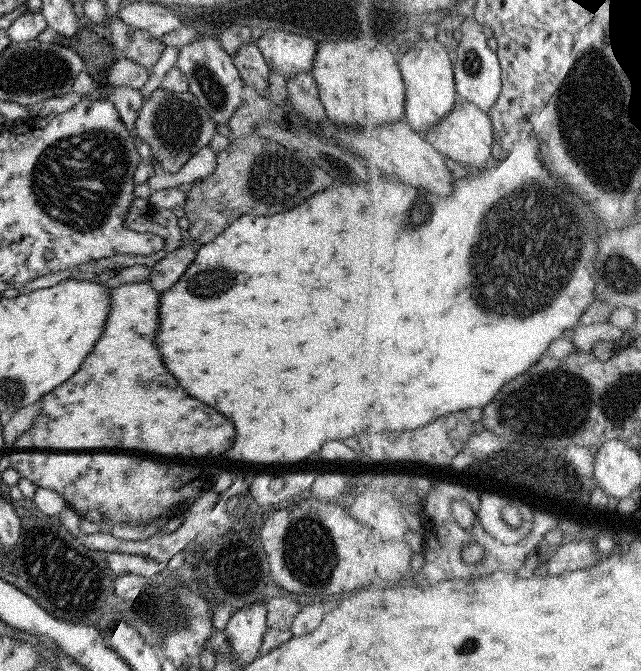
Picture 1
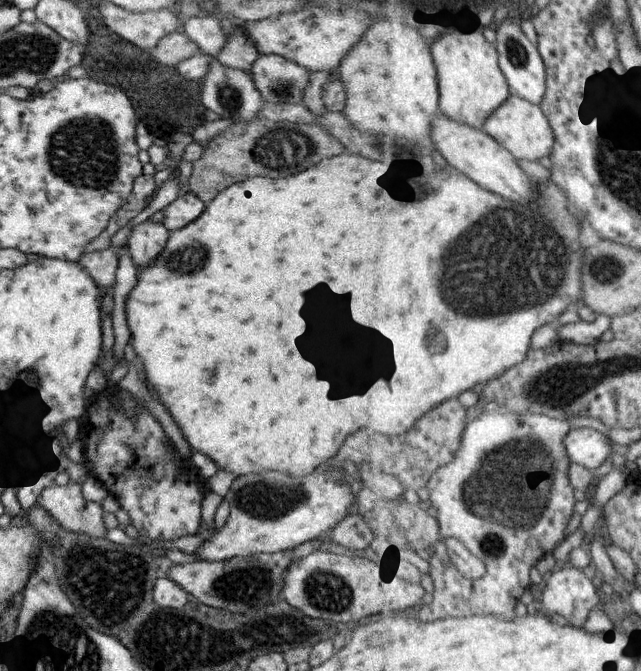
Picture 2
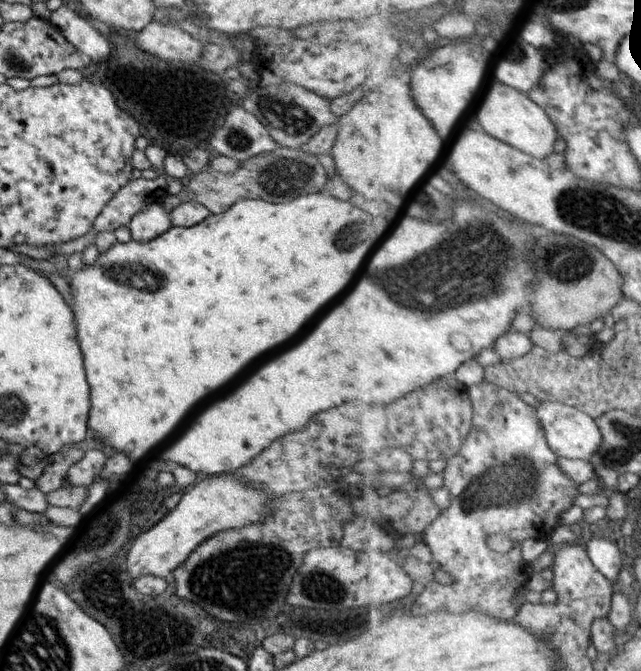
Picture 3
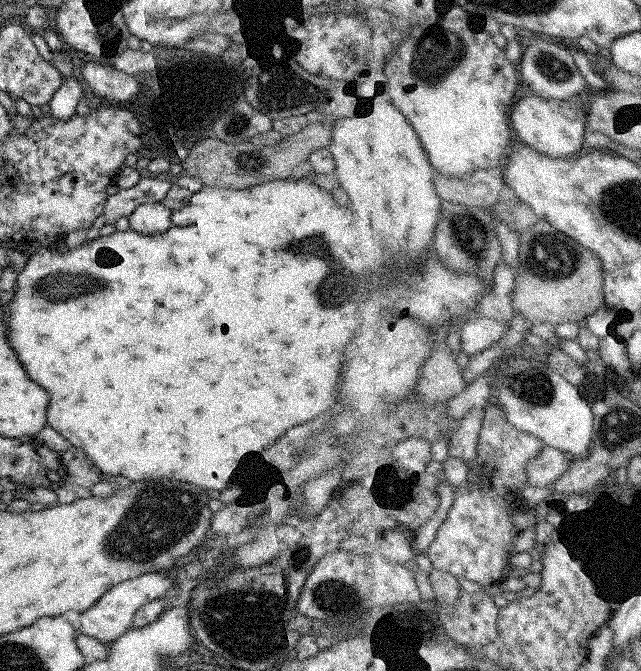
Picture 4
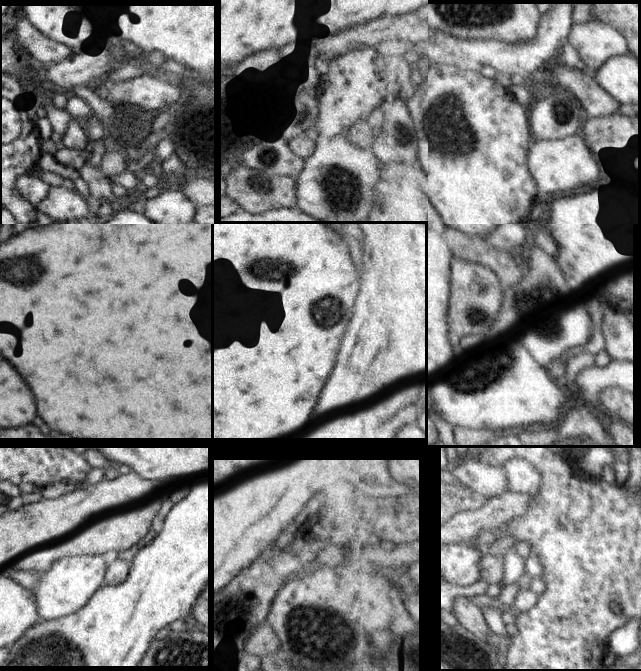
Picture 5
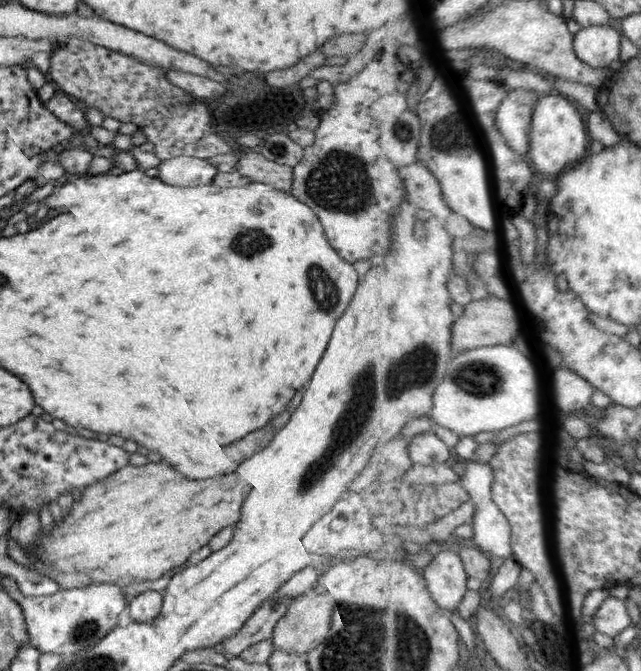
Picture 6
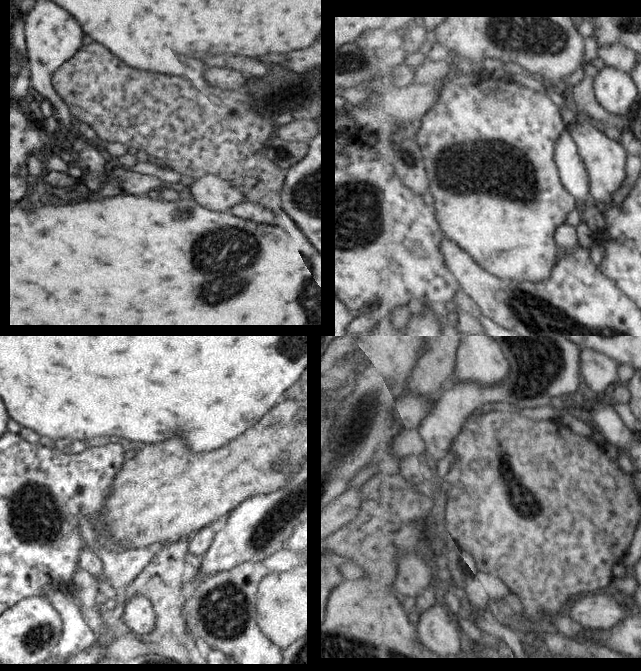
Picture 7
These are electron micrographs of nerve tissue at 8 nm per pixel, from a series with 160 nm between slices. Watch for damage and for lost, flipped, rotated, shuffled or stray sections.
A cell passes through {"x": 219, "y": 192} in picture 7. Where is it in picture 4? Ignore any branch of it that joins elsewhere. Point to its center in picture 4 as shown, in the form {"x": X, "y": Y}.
{"x": 154, "y": 218}

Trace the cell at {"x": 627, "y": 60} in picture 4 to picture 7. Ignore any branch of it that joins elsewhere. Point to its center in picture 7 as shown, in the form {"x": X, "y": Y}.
{"x": 616, "y": 90}

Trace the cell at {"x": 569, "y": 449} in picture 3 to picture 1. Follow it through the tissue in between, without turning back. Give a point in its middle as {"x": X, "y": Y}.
{"x": 618, "y": 469}

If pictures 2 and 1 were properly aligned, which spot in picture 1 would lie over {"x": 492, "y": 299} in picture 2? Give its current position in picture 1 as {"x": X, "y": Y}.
{"x": 495, "y": 313}

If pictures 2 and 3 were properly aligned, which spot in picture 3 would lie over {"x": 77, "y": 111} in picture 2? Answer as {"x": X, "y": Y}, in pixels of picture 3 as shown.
{"x": 85, "y": 108}

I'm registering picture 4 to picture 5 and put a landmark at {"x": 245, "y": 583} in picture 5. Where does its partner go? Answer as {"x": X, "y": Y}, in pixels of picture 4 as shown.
{"x": 266, "y": 603}

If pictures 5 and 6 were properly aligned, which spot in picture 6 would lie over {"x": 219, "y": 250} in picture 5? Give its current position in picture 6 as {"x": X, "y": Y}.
{"x": 230, "y": 221}

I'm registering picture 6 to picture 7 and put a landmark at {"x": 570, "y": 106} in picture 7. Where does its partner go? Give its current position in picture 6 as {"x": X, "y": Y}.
{"x": 541, "y": 85}

